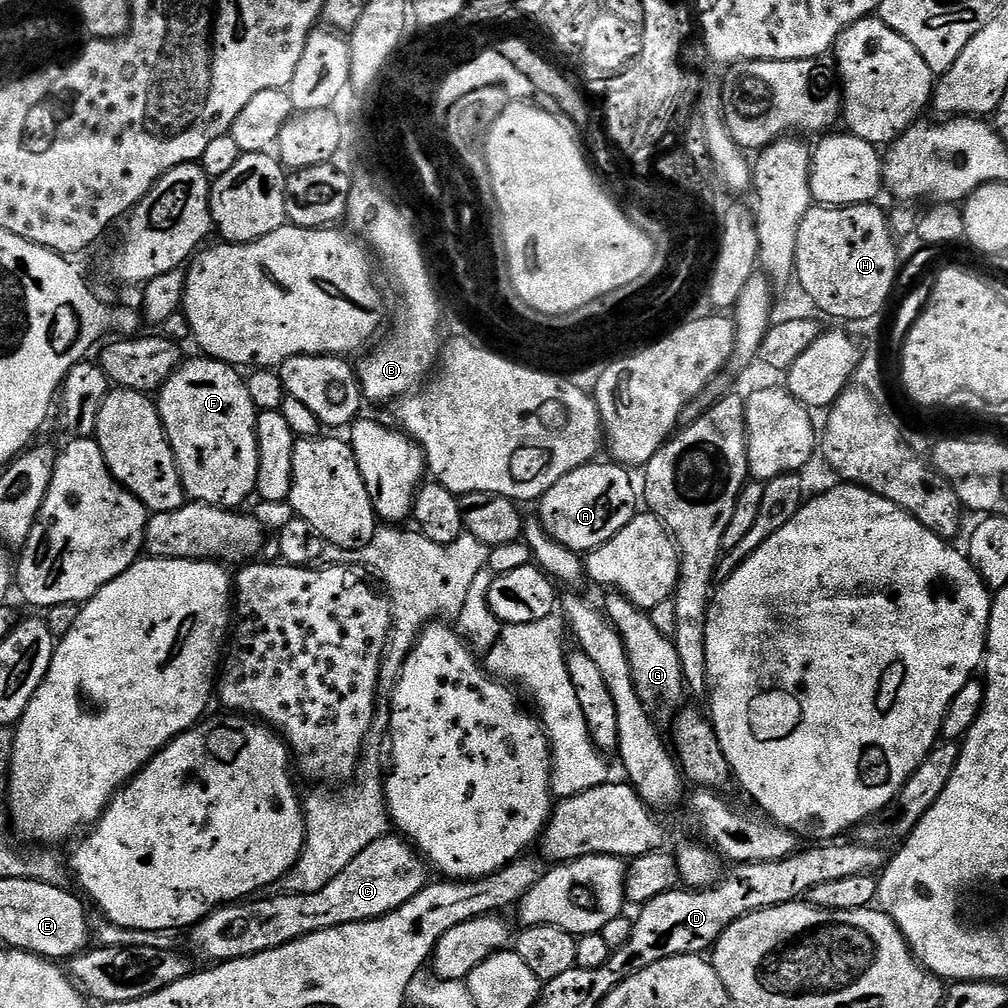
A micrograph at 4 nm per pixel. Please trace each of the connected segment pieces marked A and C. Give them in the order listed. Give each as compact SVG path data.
M603 460L584 464L566 474L540 497L538 519L550 538L572 552L587 554L604 545L636 516L640 506L638 488L623 465Z
M385 834L370 842L370 846L366 846L366 850L362 850L362 854L358 854L358 858L354 858L354 862L350 862L350 866L346 866L346 870L342 870L342 874L338 874L334 882L326 882L326 886L322 886L322 890L314 894L279 894L280 896L272 896L269 900L252 898L247 902L233 902L217 908L191 929L192 948L198 955L205 956L208 962L237 960L274 950L278 946L286 946L290 941L309 936L318 930L363 920L376 920L388 912L398 910L403 904L410 902L410 898L418 895L430 882L428 872L430 873L430 868L424 857L407 840L396 834Z

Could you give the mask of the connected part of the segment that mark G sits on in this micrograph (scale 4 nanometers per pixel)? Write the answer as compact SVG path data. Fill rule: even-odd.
M608 594L602 605L602 612L609 624L616 628L625 646L633 674L634 690L638 698L651 713L652 719L660 726L671 725L676 713L685 703L686 685L682 674L682 662L678 662L678 650L672 637L664 636L654 627L651 615L645 609L634 606L625 596ZM684 700L684 701L683 701Z

